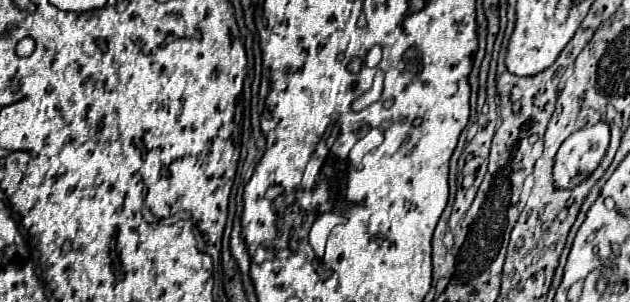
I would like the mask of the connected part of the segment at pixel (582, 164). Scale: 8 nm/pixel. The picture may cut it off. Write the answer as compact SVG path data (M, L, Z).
M597 123L571 133L555 155L553 181L557 189L573 189L601 163L609 147L609 125Z

